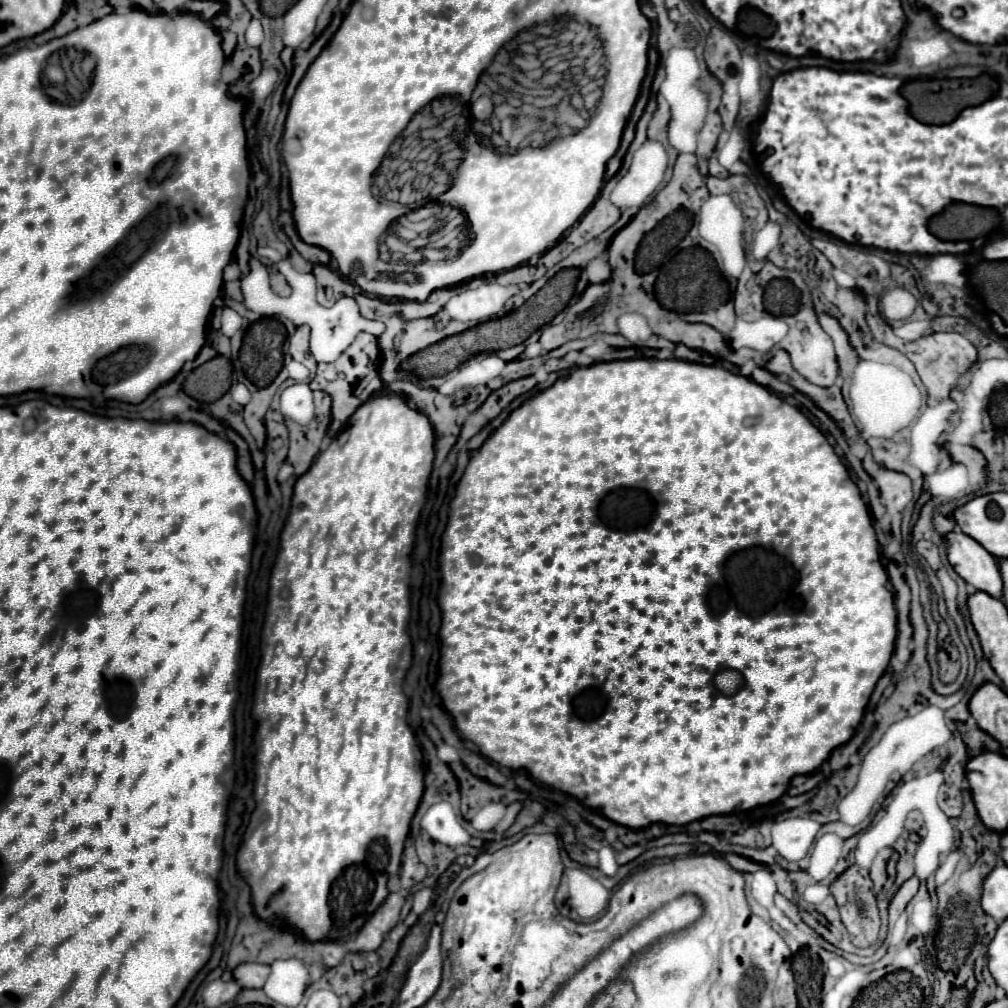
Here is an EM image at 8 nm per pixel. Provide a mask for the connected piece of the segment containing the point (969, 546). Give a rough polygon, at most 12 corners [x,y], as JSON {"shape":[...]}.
{"shape":[[962,531],[946,533],[948,561],[966,583],[1002,597],[994,555]]}

